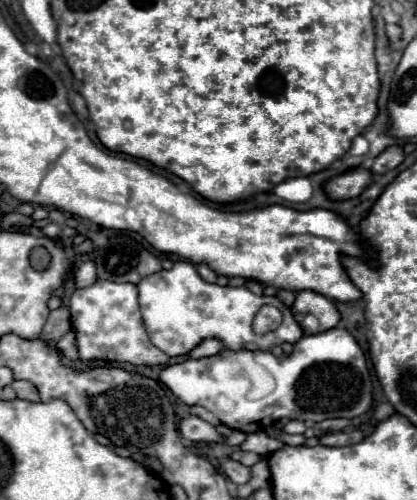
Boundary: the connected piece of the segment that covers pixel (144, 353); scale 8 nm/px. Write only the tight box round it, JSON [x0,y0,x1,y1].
[69,279,169,367]

